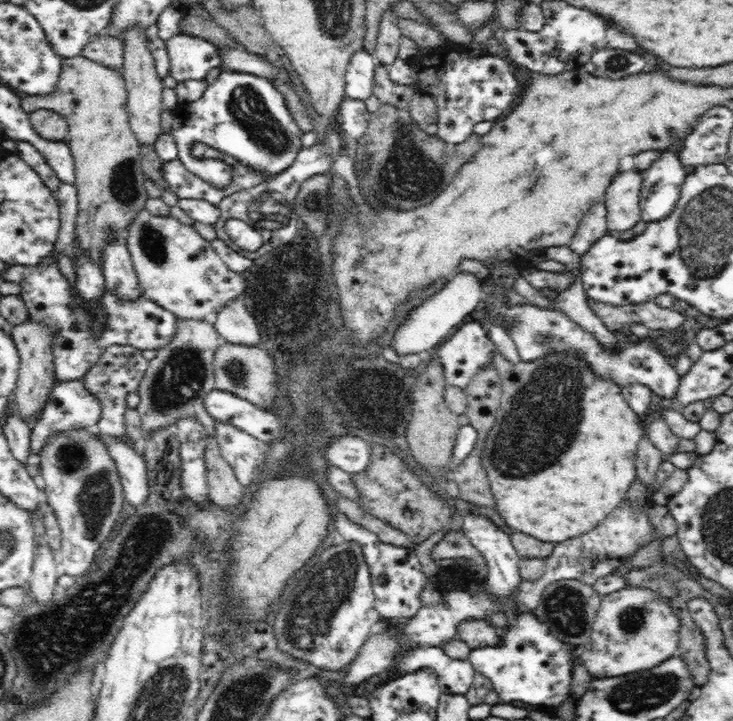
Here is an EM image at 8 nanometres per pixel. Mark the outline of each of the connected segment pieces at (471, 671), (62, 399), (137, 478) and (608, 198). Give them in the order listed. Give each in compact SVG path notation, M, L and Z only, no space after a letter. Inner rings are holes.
M416 647L404 652L402 660L396 664L398 677L432 669L438 674L441 692L444 694L466 694L472 687L476 670L469 661L454 660L441 647Z
M56 379L51 390L49 400L40 414L40 418L31 424L31 444L29 452L33 456L39 454L44 445L47 445L56 434L62 434L63 430L70 429L93 429L94 425L100 420L102 409L98 399L84 387L82 380L68 380L60 382Z
M100 438L105 443L110 457L114 459L114 465L118 467L124 498L134 508L146 504L150 492L146 480L147 464L142 453L138 453L130 443L124 443L122 439Z
M628 170L617 172L603 199L607 210L607 228L611 234L631 230L641 221L640 194L643 172Z

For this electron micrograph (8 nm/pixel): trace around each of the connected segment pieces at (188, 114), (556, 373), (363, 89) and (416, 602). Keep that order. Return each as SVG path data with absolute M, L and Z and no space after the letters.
M221 70L200 98L178 104L173 113L171 135L178 149L178 159L188 171L214 187L229 186L232 168L220 159L192 157L190 146L193 142L203 142L216 148L252 170L268 175L271 180L289 168L302 149L304 132L292 118L284 95L272 81L252 73Z
M553 351L552 354L546 354L544 358L533 359L532 362L510 363L498 352L493 363L496 367L496 372L500 375L502 396L497 419L494 426L489 430L486 440L484 440L485 448L480 454L480 461L482 461L482 465L486 469L487 477L491 484L495 508L500 516L506 520L506 524L510 528L514 528L518 532L524 532L524 534L532 534L534 538L542 542L558 543L564 541L564 538L574 538L574 536L586 534L588 530L592 530L592 526L598 526L620 504L620 498L624 498L626 490L630 488L630 484L637 478L635 458L638 446L645 436L642 419L632 407L628 406L624 395L621 393L622 387L620 388L611 378L602 378L602 374L596 374L591 369L591 366L588 366L587 362L583 361L583 358L579 358L578 354Z
M358 50L348 61L345 74L345 98L366 100L372 96L376 59L367 50Z
M340 511L334 514L333 523L338 541L358 542L362 547L371 574L371 587L376 597L376 611L378 611L381 618L413 617L422 605L420 593L427 583L427 578L422 572L415 553L408 547L398 547L380 541L374 532L354 523Z

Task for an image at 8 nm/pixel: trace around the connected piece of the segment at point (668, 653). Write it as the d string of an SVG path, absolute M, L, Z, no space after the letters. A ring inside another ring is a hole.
M624 587L618 592L601 597L601 605L591 625L592 633L586 645L576 645L574 655L593 679L610 678L620 674L636 673L638 670L651 670L678 653L680 621L674 613L670 598L647 587Z

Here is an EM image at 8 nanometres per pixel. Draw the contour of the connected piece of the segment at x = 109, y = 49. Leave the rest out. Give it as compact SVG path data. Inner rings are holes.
M95 35L82 48L81 55L90 58L96 63L115 67L115 70L123 72L124 45L122 45L122 41L112 35Z

